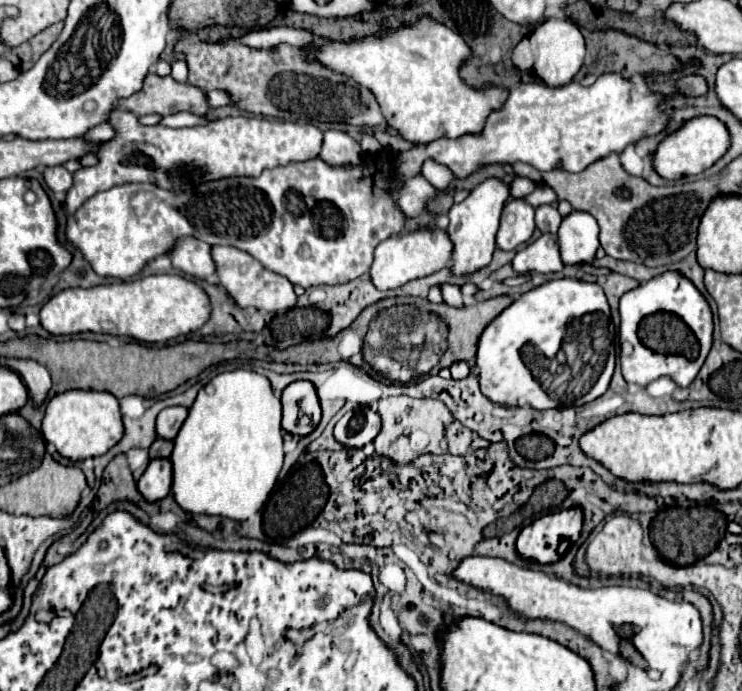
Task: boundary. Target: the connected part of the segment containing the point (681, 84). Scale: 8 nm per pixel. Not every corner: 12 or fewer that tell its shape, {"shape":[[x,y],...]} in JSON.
{"shape":[[687,74],[677,80],[683,96],[707,94],[707,80],[701,74]]}

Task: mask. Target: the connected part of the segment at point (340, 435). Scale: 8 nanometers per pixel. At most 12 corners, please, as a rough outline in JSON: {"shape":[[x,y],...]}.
{"shape":[[371,406],[349,410],[335,424],[343,446],[363,448],[381,430]]}

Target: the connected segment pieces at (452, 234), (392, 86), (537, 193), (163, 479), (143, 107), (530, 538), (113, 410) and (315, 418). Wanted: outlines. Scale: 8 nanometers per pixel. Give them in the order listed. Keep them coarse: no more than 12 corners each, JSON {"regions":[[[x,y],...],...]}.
{"regions":[[[477,184],[449,210],[453,274],[491,262],[509,184]],[[421,16],[301,50],[369,88],[409,142],[479,132],[507,90],[473,90],[471,48]],[[537,186],[525,198],[531,206],[553,204],[557,194],[549,186]],[[155,458],[139,478],[145,500],[157,502],[173,482],[171,460]],[[147,74],[119,106],[143,114],[207,114],[207,98],[171,76]],[[577,506],[541,516],[521,530],[517,550],[553,564],[563,540],[581,534]],[[69,390],[45,404],[41,434],[73,462],[123,436],[119,402]],[[291,382],[281,426],[307,436],[321,420],[315,386]]]}

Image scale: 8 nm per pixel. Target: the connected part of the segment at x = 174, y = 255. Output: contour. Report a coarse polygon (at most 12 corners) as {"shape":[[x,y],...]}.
{"shape":[[181,236],[167,252],[171,264],[193,276],[215,274],[211,246]]}

